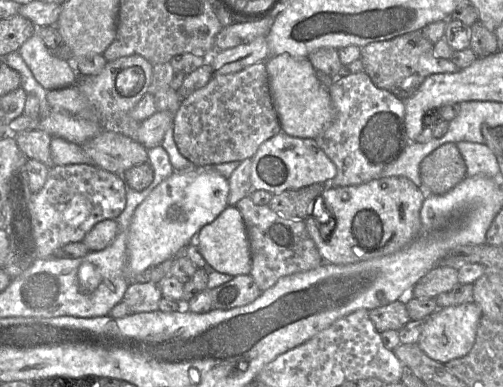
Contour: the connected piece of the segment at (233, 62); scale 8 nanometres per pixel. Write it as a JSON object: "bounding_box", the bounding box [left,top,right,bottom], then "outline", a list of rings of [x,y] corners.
{"bounding_box":[208,36,269,76],"outline":[[[259,36],[247,44],[233,48],[213,51],[208,57],[212,67],[212,76],[238,72],[257,62],[265,62],[269,57],[266,36]]]}

